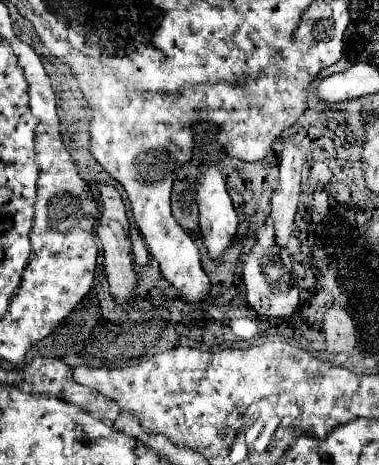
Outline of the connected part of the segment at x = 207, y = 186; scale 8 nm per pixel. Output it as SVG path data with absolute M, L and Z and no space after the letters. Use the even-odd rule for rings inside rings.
M207 165L207 169L203 171L203 175L199 177L199 185L197 185L197 203L199 203L199 223L201 223L201 233L203 233L203 243L207 247L207 253L211 257L211 261L219 263L225 249L231 245L235 231L237 231L237 213L231 205L231 199L225 191L225 177L219 173L219 169L215 165Z

